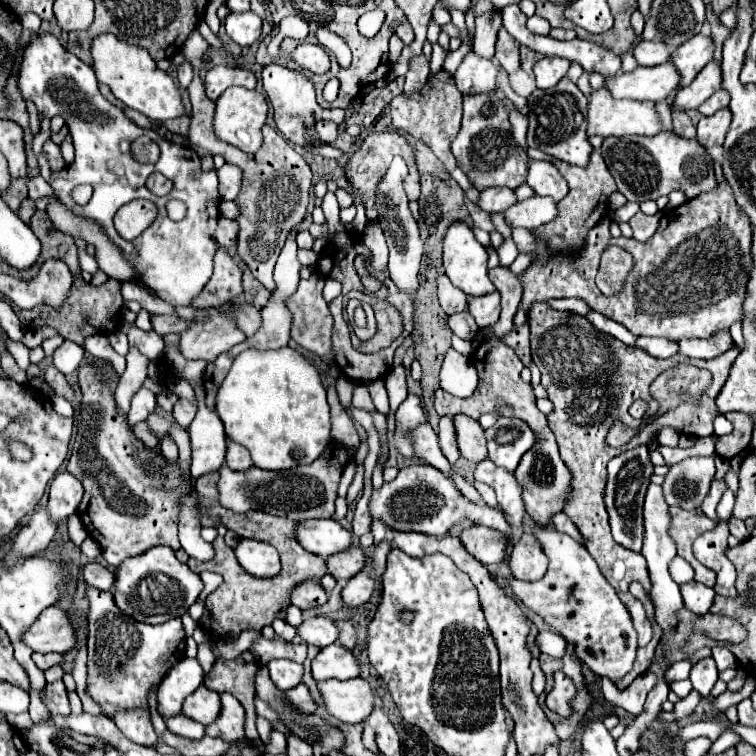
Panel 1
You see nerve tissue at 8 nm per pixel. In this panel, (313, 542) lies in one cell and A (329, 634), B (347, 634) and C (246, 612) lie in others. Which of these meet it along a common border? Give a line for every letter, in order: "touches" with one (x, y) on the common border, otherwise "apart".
A: apart
B: apart
C: touches (302, 546)

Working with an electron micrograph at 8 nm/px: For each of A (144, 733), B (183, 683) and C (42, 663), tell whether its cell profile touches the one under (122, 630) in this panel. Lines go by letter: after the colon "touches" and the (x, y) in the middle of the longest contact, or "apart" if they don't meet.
A: touches (128, 711)
B: touches (171, 669)
C: apart

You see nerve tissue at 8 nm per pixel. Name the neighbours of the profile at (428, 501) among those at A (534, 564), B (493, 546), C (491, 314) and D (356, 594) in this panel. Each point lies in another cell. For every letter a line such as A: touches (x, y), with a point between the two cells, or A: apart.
A: touches (511, 551)
B: touches (495, 531)
C: apart
D: apart

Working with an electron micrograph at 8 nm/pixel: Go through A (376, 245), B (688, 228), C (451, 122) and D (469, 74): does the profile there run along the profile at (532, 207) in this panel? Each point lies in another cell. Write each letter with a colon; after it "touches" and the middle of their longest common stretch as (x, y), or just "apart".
A: apart
B: touches (521, 227)
C: apart
D: apart

